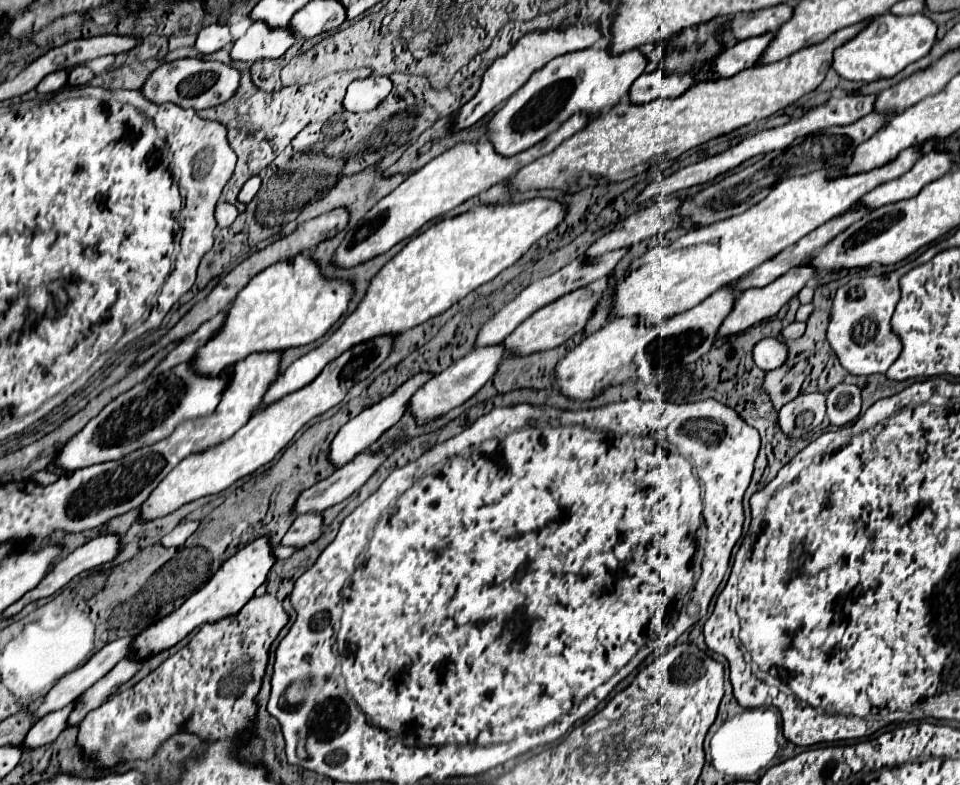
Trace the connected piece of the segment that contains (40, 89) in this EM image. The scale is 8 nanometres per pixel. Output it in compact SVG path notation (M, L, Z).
M57 71L47 75L39 85L37 85L37 93L55 93L57 89L61 89L67 83L67 71Z

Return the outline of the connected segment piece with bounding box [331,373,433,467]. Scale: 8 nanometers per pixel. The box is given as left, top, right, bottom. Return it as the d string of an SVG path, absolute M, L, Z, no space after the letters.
M427 373L415 375L415 379L409 379L407 383L403 383L403 387L399 387L393 395L389 395L387 399L381 399L379 403L371 405L369 409L361 411L357 417L353 417L349 423L345 423L345 425L339 429L339 433L335 435L333 443L331 443L331 463L337 465L337 467L341 467L341 465L349 463L357 453L369 449L369 445L371 445L373 441L377 441L383 431L387 431L391 425L395 425L395 423L403 417L403 413L407 411L407 405L409 405L411 395L413 395L427 379L431 379L431 377L433 377L433 375L427 375Z

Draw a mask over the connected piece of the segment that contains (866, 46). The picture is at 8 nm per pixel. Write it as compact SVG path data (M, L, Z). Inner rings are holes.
M885 13L879 15L867 29L863 29L859 35L855 35L851 41L839 47L833 55L833 69L849 81L863 81L871 83L877 79L889 79L903 71L907 65L919 61L923 55L931 51L931 47L937 41L937 23L931 21L923 13L915 15L893 15ZM879 25L885 25L887 31L883 35L877 35Z

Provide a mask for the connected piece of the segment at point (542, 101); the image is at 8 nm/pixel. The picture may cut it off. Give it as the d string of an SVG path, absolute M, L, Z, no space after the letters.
M609 45L589 47L553 59L531 75L531 79L513 93L505 107L489 121L489 139L495 145L495 151L505 157L517 155L525 147L533 147L549 133L557 131L577 111L585 111L589 115L607 111L629 91L633 81L643 73L645 65L647 57L639 49L615 55L609 51Z

